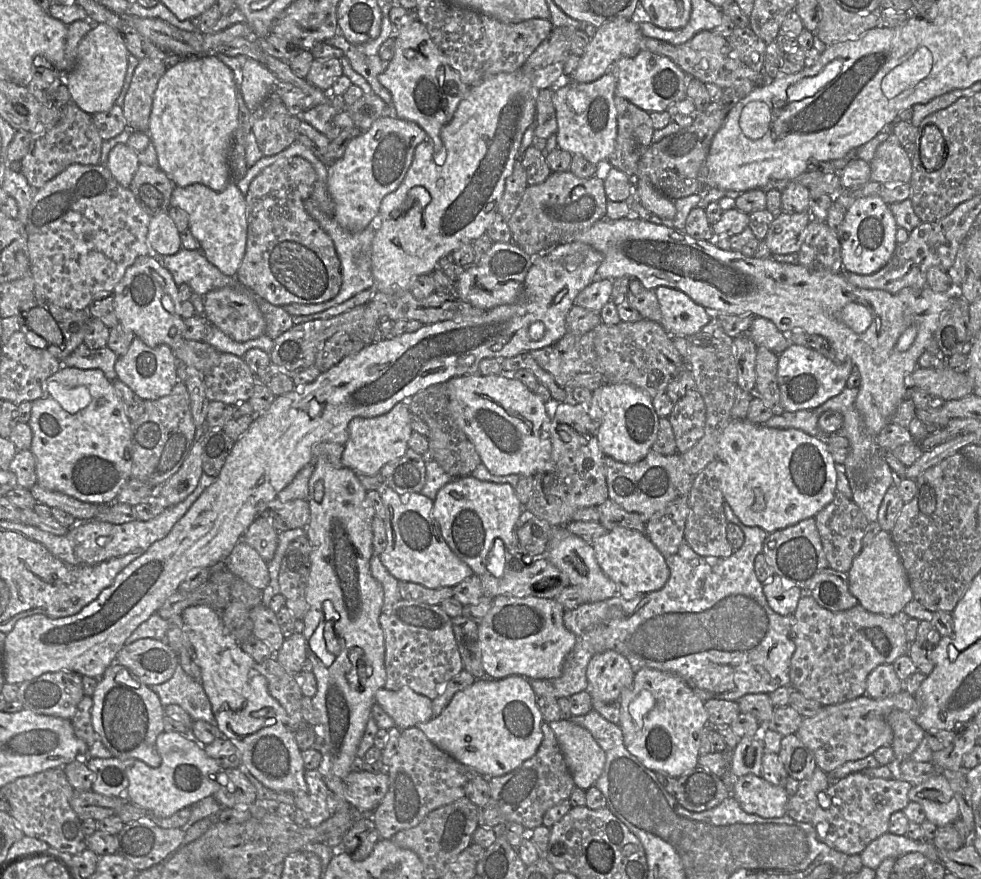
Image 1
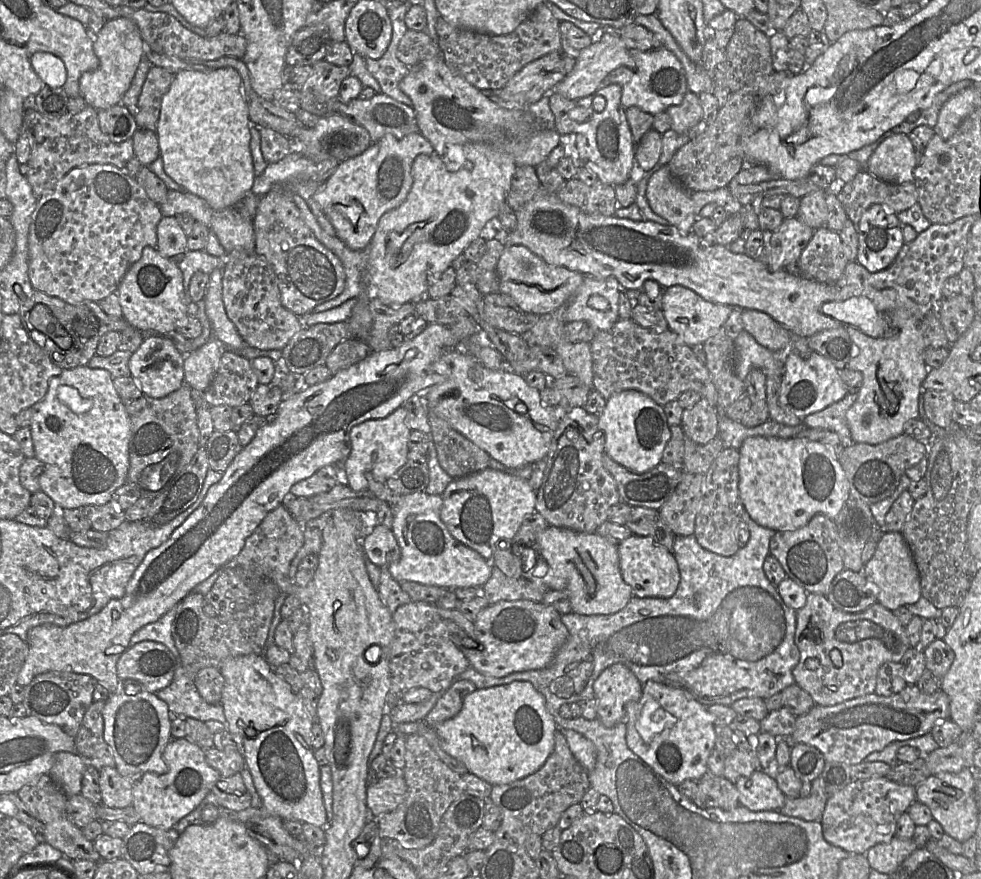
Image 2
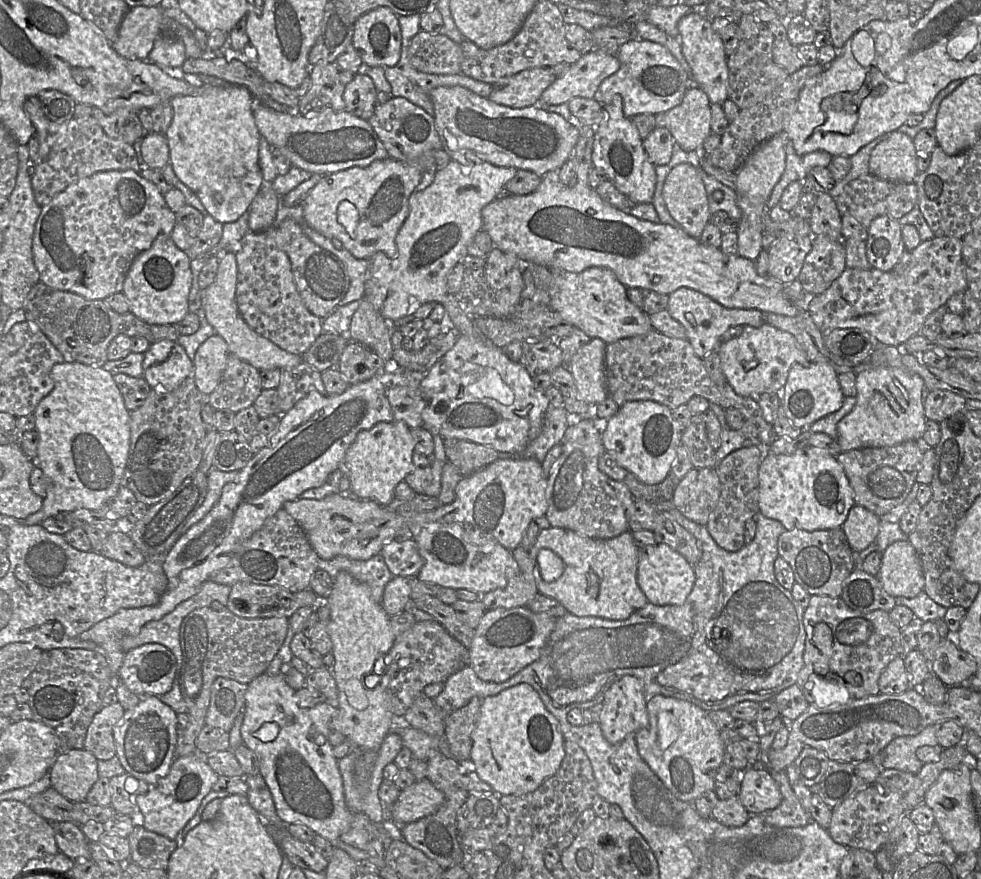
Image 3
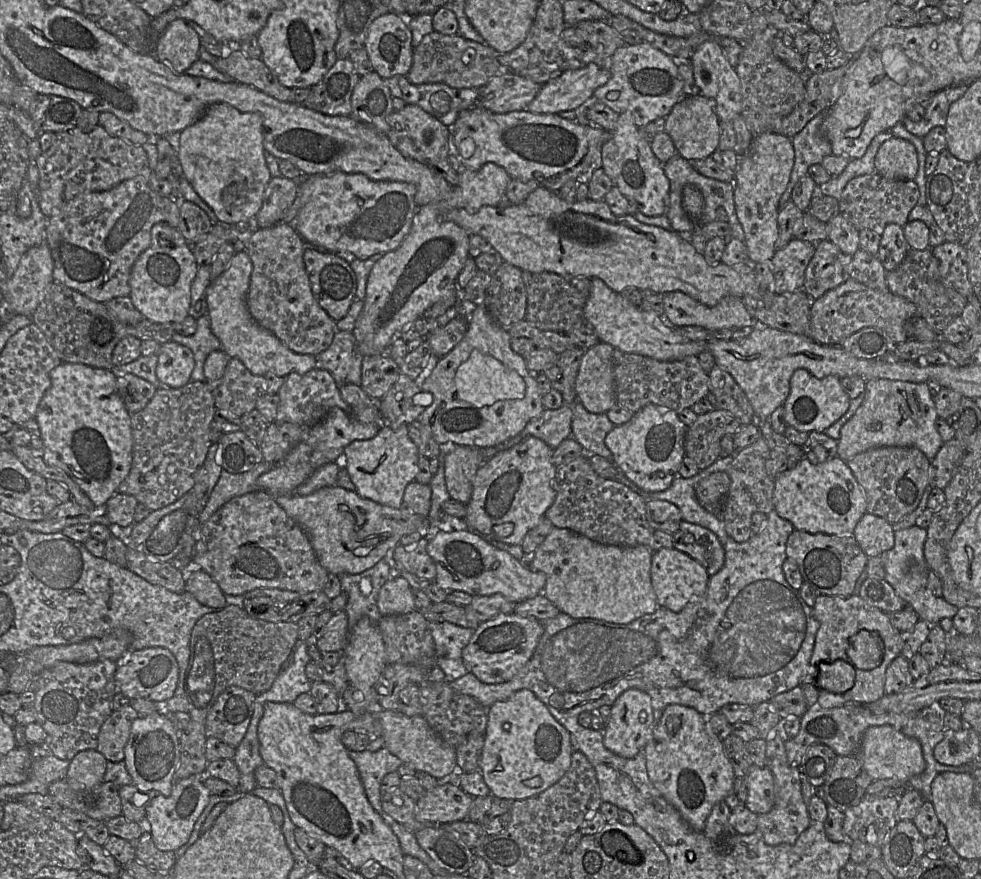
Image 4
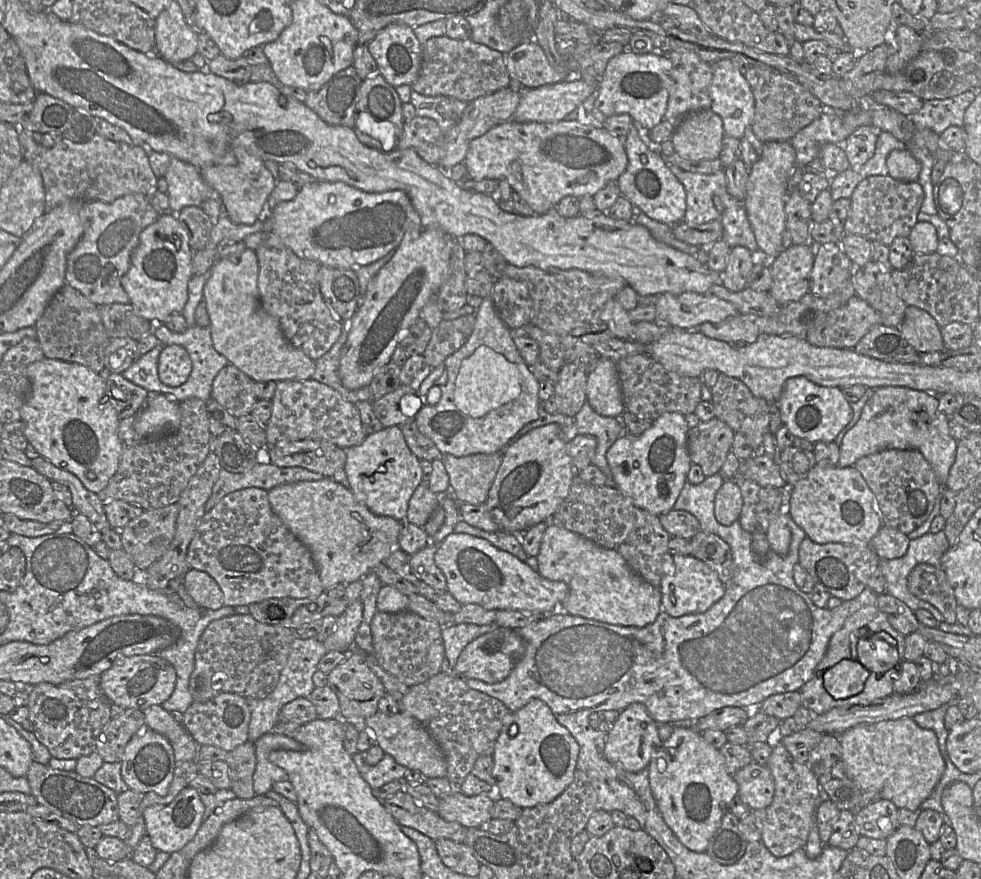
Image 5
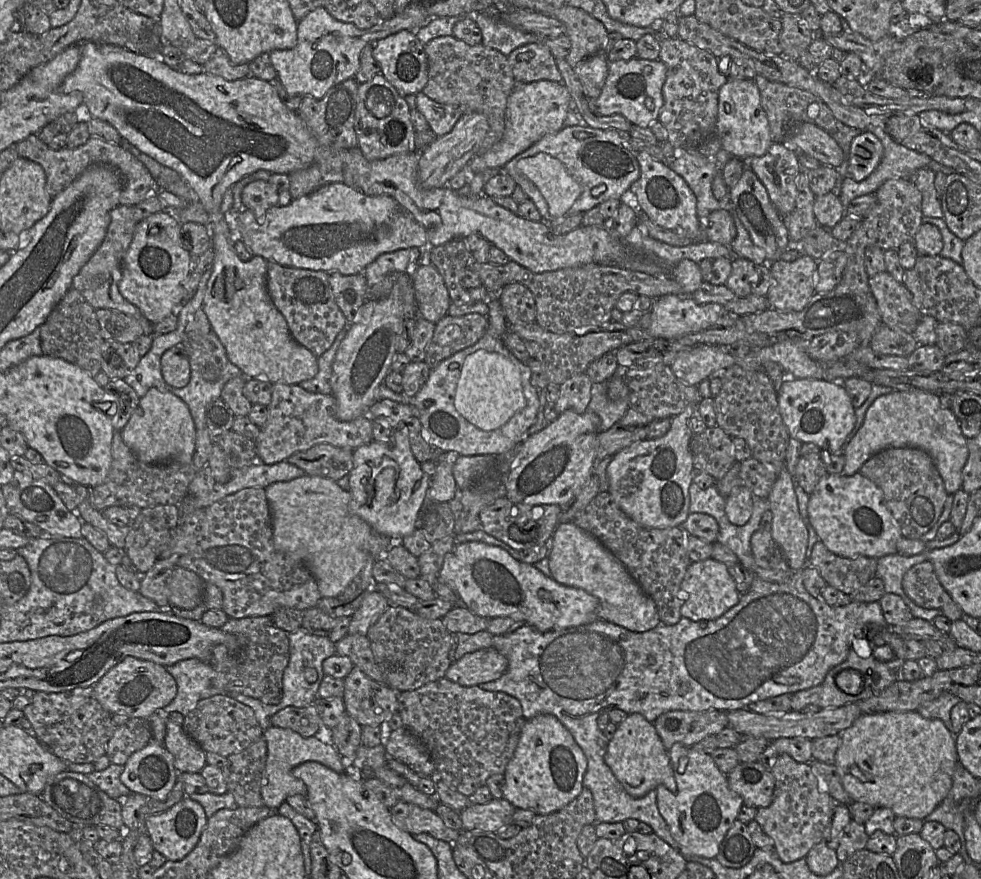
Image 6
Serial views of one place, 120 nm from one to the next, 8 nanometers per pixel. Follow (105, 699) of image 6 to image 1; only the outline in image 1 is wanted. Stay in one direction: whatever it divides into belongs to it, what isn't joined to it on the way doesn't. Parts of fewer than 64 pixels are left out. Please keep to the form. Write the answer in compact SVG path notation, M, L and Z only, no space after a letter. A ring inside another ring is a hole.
M142 638L124 646L113 663L125 666L147 686L152 686L172 677L178 656L166 641Z

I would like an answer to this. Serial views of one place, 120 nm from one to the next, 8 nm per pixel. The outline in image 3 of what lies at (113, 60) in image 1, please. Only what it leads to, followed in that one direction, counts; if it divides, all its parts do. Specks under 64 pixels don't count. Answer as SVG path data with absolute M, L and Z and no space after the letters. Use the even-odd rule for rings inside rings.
M158 6L130 8L119 27L116 41L112 43L113 49L126 59L150 63L149 54L161 35L162 19Z

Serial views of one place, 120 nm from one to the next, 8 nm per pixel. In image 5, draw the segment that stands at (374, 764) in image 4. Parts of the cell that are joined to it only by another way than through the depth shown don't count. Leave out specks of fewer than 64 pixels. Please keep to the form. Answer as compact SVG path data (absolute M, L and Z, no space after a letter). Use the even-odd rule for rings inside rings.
M362 752L353 756L354 762L365 781L370 785L373 794L378 798L379 789L393 780L404 780L407 768L390 755L385 753L383 758L373 766L366 764Z

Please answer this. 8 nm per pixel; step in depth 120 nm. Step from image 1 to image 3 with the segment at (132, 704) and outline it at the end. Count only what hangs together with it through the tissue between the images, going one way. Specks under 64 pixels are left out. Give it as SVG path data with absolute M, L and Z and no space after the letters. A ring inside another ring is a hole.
M139 696L139 703L132 709L124 712L121 721L114 727L116 755L124 770L137 780L143 780L149 785L155 785L158 780L168 775L171 764L175 759L177 744L177 714L163 703L157 696Z

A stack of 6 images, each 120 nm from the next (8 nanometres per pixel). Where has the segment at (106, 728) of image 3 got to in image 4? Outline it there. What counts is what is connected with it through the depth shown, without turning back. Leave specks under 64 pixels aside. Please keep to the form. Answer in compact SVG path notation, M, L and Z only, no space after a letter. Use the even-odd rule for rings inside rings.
M128 704L112 711L104 721L98 733L96 750L109 762L124 759L124 748L130 735L132 722L138 713Z

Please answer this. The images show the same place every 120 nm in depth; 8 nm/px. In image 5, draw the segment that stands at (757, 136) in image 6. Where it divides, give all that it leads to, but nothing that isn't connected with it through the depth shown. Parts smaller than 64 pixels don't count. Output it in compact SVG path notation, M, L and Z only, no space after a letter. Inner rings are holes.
M730 58L712 63L711 68L711 110L721 117L724 134L741 140L754 117L752 89Z

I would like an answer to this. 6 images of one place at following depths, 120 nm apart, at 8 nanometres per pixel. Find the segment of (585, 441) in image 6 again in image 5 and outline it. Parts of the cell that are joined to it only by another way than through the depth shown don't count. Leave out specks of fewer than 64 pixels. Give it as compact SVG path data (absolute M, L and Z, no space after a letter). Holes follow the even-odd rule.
M553 423L529 431L504 450L501 466L485 501L501 531L521 535L535 524L552 522L577 474L567 452L567 443L561 427Z

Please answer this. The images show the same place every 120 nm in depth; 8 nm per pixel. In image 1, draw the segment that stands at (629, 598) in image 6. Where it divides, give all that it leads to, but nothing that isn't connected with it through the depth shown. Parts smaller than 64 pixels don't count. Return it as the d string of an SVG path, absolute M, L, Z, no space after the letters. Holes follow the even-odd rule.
M565 526L553 527L546 557L565 573L570 585L583 586L588 591L588 602L598 602L617 595L617 586L610 580L597 563L592 542L570 533Z

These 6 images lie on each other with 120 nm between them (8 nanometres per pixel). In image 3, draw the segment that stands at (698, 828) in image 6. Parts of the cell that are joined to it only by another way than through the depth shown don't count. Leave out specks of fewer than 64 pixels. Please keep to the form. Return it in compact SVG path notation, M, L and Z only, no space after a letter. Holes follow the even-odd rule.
M656 694L647 700L648 725L634 735L638 752L651 770L659 777L668 790L684 802L693 803L695 799L714 788L714 778L724 763L724 750L720 731L709 718L708 712L692 702Z

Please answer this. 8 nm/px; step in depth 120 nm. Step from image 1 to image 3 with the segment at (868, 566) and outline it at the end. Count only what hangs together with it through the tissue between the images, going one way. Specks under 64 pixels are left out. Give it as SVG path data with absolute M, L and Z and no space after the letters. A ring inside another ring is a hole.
M908 540L893 542L885 549L875 577L884 590L895 598L916 597L925 587L920 558Z

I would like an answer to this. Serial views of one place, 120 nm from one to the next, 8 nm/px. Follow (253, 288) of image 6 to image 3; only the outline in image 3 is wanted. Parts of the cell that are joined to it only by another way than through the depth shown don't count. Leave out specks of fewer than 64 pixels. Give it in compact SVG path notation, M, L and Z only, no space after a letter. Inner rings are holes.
M236 253L225 254L219 262L216 279L206 290L201 291L203 308L208 323L216 335L224 339L230 354L252 365L259 371L271 369L292 369L303 363L302 355L290 354L277 345L253 331L242 318L236 301L237 286Z

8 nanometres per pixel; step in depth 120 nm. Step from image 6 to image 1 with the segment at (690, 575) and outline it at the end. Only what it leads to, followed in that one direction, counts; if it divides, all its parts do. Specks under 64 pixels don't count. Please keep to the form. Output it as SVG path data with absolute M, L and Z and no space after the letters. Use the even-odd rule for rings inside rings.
M614 528L594 539L592 546L597 563L617 586L617 595L630 600L639 594L661 589L669 579L666 557L647 536L637 530Z

